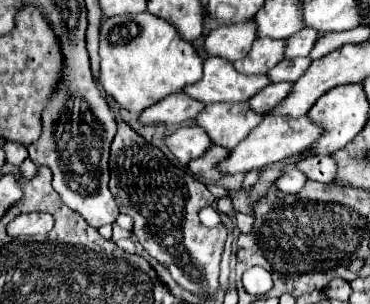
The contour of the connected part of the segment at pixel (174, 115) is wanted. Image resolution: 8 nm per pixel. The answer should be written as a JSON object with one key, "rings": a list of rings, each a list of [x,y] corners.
{"rings":[[[175,93],[159,103],[151,105],[141,113],[143,123],[165,123],[165,125],[181,125],[181,123],[195,123],[199,111],[203,111],[205,103],[191,99],[189,95]]]}

